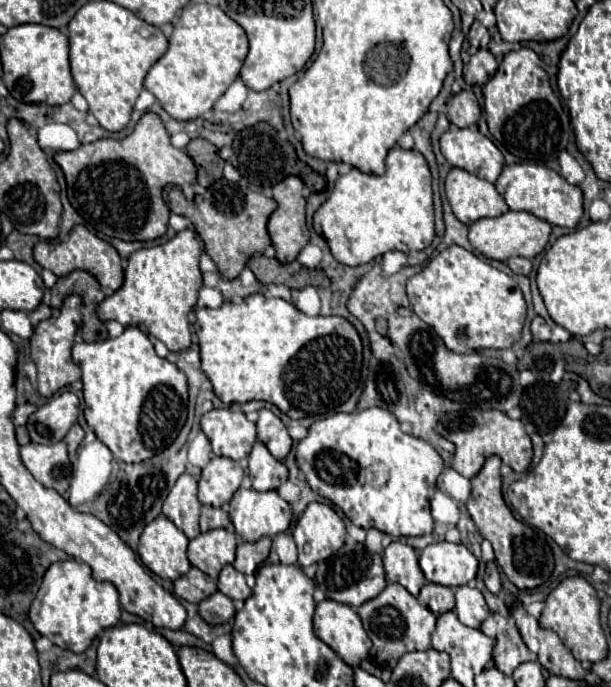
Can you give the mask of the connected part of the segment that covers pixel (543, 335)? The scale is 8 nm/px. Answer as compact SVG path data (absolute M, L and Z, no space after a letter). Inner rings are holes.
M534 317L530 323L530 333L536 341L548 341L550 339L550 327L542 317Z

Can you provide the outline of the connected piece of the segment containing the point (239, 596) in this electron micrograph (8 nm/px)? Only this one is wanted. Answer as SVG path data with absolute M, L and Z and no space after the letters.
M226 565L218 577L218 591L230 597L232 601L246 601L252 595L252 589L246 585L242 573L238 573L232 565Z

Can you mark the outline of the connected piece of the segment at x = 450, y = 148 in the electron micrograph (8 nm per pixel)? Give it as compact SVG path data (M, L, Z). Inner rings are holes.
M452 125L440 137L440 151L446 157L448 165L474 173L490 183L498 179L504 167L502 153L488 137L478 131L478 127L460 129Z

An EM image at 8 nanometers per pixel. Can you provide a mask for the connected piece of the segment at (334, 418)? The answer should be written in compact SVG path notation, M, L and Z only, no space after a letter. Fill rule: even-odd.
M370 407L356 413L336 413L312 423L306 439L302 439L296 447L296 465L304 473L312 491L340 507L356 527L374 527L390 537L416 537L432 533L434 529L430 497L436 491L442 457L426 441L402 433L396 417L382 407Z

